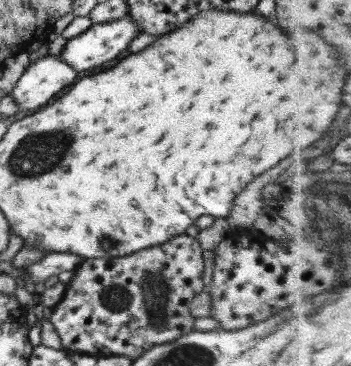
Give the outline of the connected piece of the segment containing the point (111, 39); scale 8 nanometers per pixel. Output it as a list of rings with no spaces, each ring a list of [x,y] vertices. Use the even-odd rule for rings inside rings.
[[[125,16],[120,19],[96,23],[89,26],[86,31],[66,40],[61,47],[59,58],[67,63],[79,75],[88,74],[114,62],[125,53],[130,40],[141,33],[141,29],[133,22],[133,19]]]

